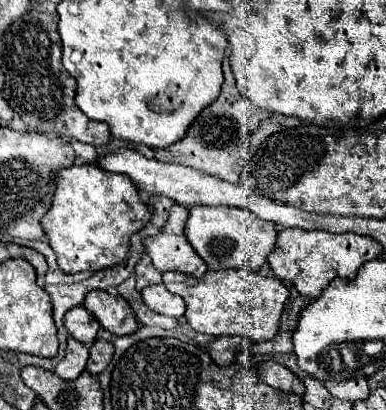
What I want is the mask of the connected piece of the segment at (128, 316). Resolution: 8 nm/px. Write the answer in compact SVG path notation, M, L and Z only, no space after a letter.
M90 291L84 299L84 307L100 321L102 329L122 337L138 331L138 321L126 299L108 291Z

